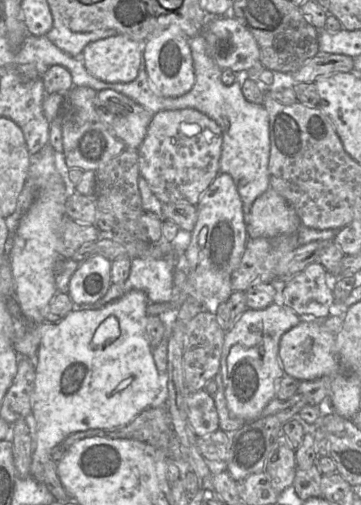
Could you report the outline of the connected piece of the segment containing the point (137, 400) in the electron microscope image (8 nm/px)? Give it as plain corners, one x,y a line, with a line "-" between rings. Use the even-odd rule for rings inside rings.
133,289
121,298
100,309
75,307
63,320
57,323
44,322
34,327
39,333
39,347
36,357
35,387
31,395
31,408
37,425
37,443
32,455
31,475
44,483
44,466
52,460
55,447
72,433
91,429
111,429
132,422
151,404
161,390
152,348
146,335
148,299
142,290
-
108,317
117,319
121,335
109,344
95,346
93,336
99,325

